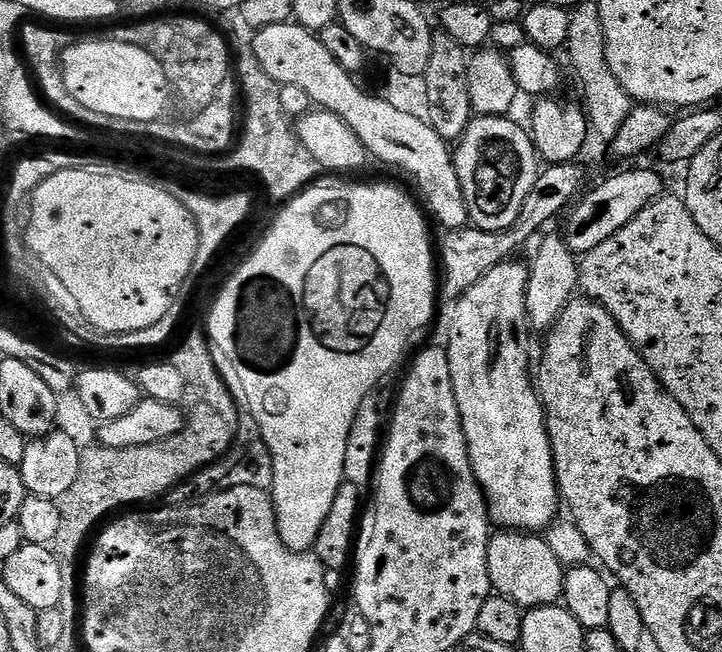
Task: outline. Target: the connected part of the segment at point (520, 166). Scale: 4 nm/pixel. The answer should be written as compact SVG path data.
M476 116L455 145L454 159L458 182L462 182L462 190L466 194L469 221L487 232L504 232L514 226L538 175L538 153L529 129L515 124L508 116Z

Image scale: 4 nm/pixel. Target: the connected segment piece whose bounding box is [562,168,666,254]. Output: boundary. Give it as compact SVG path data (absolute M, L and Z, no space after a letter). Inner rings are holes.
M632 168L629 172L620 172L617 176L602 181L593 192L585 191L575 201L574 207L567 213L568 221L562 229L564 240L570 246L570 250L577 254L594 250L594 246L602 246L606 238L618 234L618 230L622 230L631 220L638 218L638 214L642 214L646 206L659 200L665 192L663 178L648 168Z

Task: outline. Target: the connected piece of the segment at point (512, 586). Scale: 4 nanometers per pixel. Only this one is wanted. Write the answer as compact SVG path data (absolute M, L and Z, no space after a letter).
M515 530L497 531L488 541L488 569L493 593L504 596L522 610L561 603L566 569L558 562L543 535Z

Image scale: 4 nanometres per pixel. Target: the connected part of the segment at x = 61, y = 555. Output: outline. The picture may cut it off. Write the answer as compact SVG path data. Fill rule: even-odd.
M203 330L192 331L180 350L170 362L185 376L187 393L184 406L187 410L184 428L178 435L154 442L150 446L133 448L105 448L95 446L83 453L80 458L78 482L66 490L58 503L62 514L62 526L54 542L58 566L62 570L62 590L64 597L60 607L71 610L77 607L73 595L78 592L78 568L76 559L80 547L88 535L93 535L92 527L103 516L111 517L115 508L124 508L128 500L132 506L140 506L143 500L156 500L167 497L171 488L183 483L195 472L220 459L231 451L238 433L238 412L234 400L224 384L214 362L215 355L210 347L207 333Z

